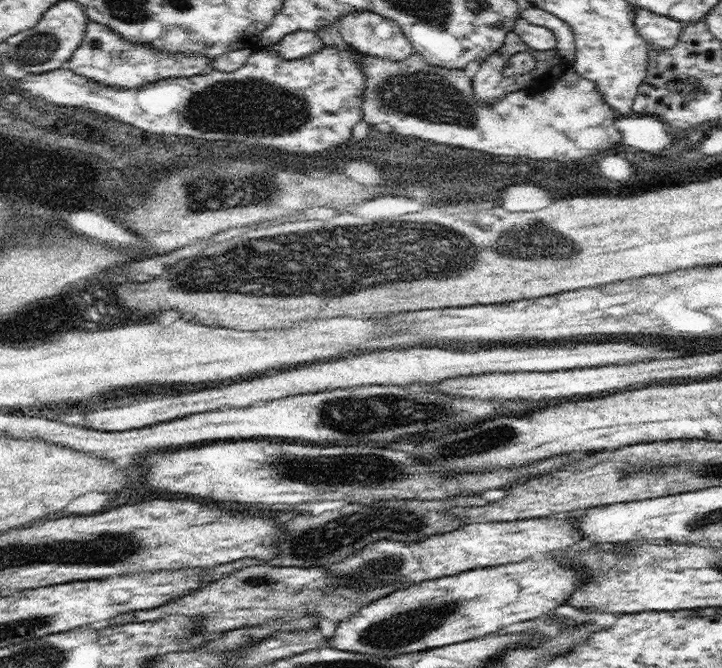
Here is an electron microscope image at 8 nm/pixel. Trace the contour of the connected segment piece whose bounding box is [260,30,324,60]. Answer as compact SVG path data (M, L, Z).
M301 30L286 35L274 44L260 45L262 49L272 49L283 59L294 60L318 52L323 46L322 39L314 31Z

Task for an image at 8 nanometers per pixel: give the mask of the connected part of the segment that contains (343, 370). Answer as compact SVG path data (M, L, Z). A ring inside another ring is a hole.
M606 342L606 344L576 344L576 346L524 346L524 348L492 348L492 350L478 350L478 352L470 352L470 350L446 349L441 346L427 346L422 348L404 348L404 349L375 349L363 354L352 354L352 356L344 356L334 362L322 362L304 365L304 368L292 370L292 372L278 372L266 378L256 378L240 382L240 384L232 384L232 386L222 386L222 388L208 388L202 392L194 392L194 394L184 394L184 396L169 397L164 400L150 400L146 404L138 402L133 406L122 408L115 408L111 410L95 411L86 415L85 427L98 431L120 432L131 430L134 428L142 428L156 423L180 419L186 415L196 414L197 412L206 412L218 409L230 408L245 408L253 404L261 404L262 402L277 400L285 398L290 395L302 395L308 393L316 393L320 391L352 388L362 386L364 384L370 385L410 385L412 383L418 384L434 384L444 382L448 378L456 378L462 374L466 376L476 376L480 374L492 374L499 372L519 372L519 371L564 371L572 369L582 369L590 367L602 367L608 365L624 365L634 360L642 360L642 358L652 358L652 356L660 356L656 354L658 348L656 346L638 346L638 344L626 344L626 342Z

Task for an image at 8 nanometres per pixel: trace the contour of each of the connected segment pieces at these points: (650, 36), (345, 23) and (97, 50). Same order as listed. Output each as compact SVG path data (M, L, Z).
M637 8L635 12L635 27L638 34L648 43L657 44L662 48L672 48L680 36L685 23L679 20Z
M349 12L340 18L338 31L352 50L364 55L399 61L414 52L401 26L378 13Z
M89 21L86 34L81 45L74 51L65 67L72 72L105 84L122 88L140 88L142 85L167 78L192 77L209 72L213 68L214 59L198 53L164 52L142 43L133 43L121 37L105 24Z

